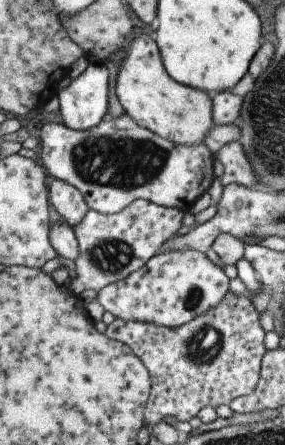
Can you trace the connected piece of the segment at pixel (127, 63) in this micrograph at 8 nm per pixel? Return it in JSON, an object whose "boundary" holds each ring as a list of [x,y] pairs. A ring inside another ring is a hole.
{"boundary":[[[140,34],[128,40],[115,76],[115,95],[125,114],[140,128],[169,142],[197,146],[213,128],[210,95],[178,84],[165,72],[159,50],[149,36]]]}

